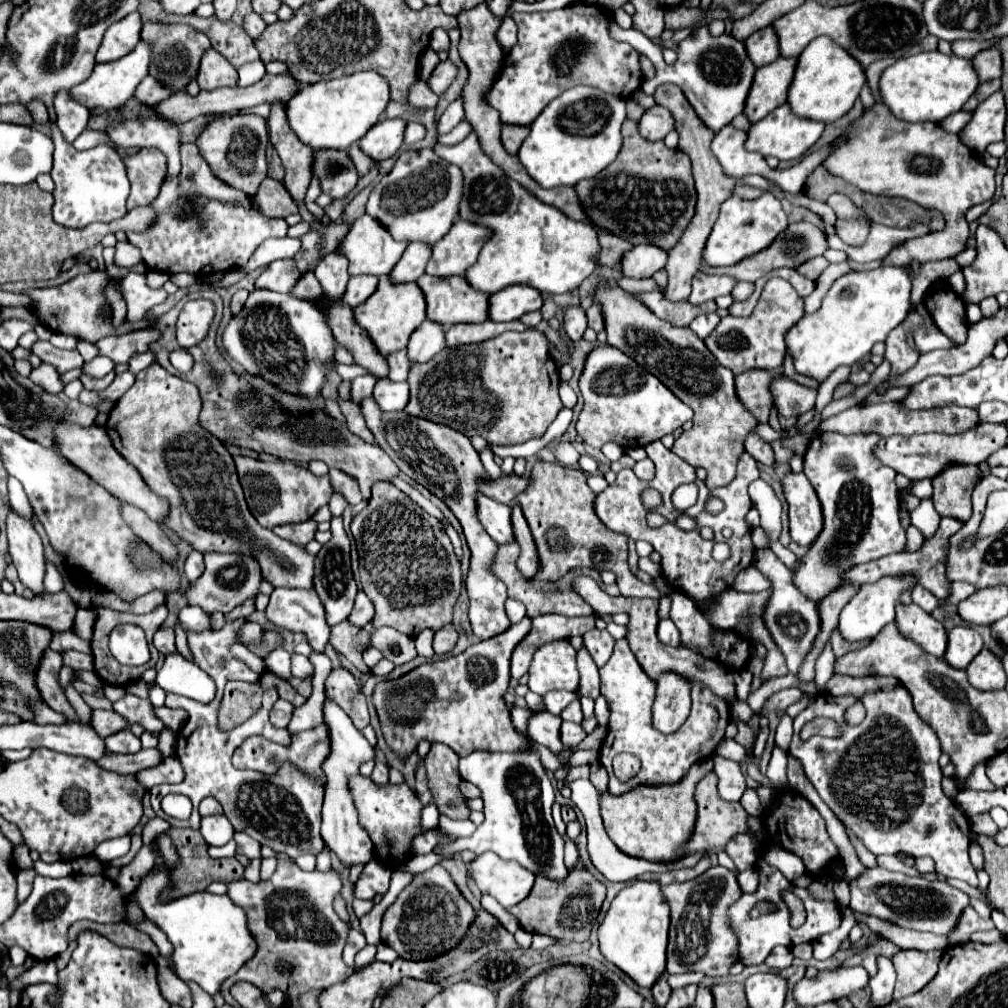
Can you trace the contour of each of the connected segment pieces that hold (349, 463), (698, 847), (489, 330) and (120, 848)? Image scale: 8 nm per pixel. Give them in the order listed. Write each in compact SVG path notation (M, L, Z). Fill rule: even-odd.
M213 289L185 295L169 313L159 317L155 327L159 331L163 331L163 337L161 337L161 343L157 343L157 347L149 347L149 349L157 355L157 363L161 367L165 367L169 373L177 375L177 371L173 369L173 365L169 361L169 353L175 349L181 349L177 339L175 339L175 323L177 323L177 317L179 317L183 305L191 299L209 299L215 303L213 329L209 331L205 341L187 349L195 359L195 367L191 373L181 375L181 379L195 383L199 393L201 393L203 411L201 411L199 423L203 429L207 429L211 435L215 435L219 441L223 441L227 445L237 445L237 447L257 451L257 453L269 453L277 459L295 461L295 463L309 463L313 459L321 459L329 467L337 467L337 469L353 475L359 481L359 487L361 487L365 501L371 495L373 483L393 481L399 475L397 465L389 459L389 455L377 443L373 443L373 445L365 443L361 437L353 435L345 423L339 423L327 411L315 409L315 411L305 413L305 415L289 415L289 411L281 409L281 405L277 401L273 401L267 393L255 391L245 375L233 373L233 369L223 359L221 349L215 343L217 327L219 327L221 317L223 317L223 299ZM211 369L217 371L217 375L219 375L217 379L211 377Z
M711 771L707 773L695 787L695 801L697 801L697 823L695 823L695 831L689 839L689 843L685 843L685 851L693 853L693 851L707 851L707 849L715 849L719 845L725 845L733 835L737 833L749 833L747 829L747 811L741 807L741 803L729 803L723 801L717 793L717 775ZM727 833L725 841L721 839Z
M487 319L485 323L455 323L447 327L447 347L457 347L457 345L467 345L467 343L481 343L485 339L493 339L505 331L527 331L531 329L529 325L521 321L507 321L507 323L497 323Z
M129 835L125 837L119 837L119 839L111 839L111 841L105 841L101 843L99 847L95 847L93 851L93 857L101 863L109 863L111 859L117 859L117 857L123 857L127 851L129 851Z

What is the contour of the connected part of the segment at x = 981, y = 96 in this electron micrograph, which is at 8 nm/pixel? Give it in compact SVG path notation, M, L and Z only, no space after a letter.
M995 79L995 81L985 81L985 83L981 83L979 87L977 87L977 91L971 95L971 99L965 103L965 111L975 111L977 109L977 105L981 103L981 101L985 101L989 95L993 95L995 91L999 91L1001 89L1001 79Z

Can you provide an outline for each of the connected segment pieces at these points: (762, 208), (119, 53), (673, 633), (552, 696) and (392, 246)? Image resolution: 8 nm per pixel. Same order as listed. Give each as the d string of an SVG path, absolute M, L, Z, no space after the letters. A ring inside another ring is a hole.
M765 193L753 201L745 201L731 195L721 205L719 219L709 235L709 243L705 245L705 265L711 265L711 267L735 265L741 259L767 249L775 241L775 237L781 231L785 231L785 227L787 227L787 215L781 207L781 201L775 195Z
M137 11L129 13L125 19L111 25L105 31L105 37L103 37L103 43L101 43L99 51L97 51L95 61L97 63L109 63L109 61L115 61L115 59L127 55L129 51L133 51L133 47L141 39L139 37L141 25L143 25L141 15Z
M661 619L659 621L659 639L665 643L665 645L671 645L671 647L679 647L681 645L681 635L675 627L675 623L671 619Z
M549 691L543 695L543 711L559 715L577 695L571 691Z
M365 213L365 215L361 215L359 219L353 221L349 233L341 241L341 251L349 259L349 275L367 273L367 275L377 275L379 277L379 275L389 273L397 265L397 261L401 259L407 245L409 243L405 243L405 241L395 241L391 237L391 233L377 219L373 219L371 215Z

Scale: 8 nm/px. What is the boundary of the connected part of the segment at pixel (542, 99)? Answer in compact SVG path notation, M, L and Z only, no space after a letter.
M571 3L557 11L517 13L513 15L513 19L517 21L517 27L519 27L519 39L517 39L517 45L503 59L503 71L493 91L489 93L489 105L501 113L503 123L531 125L555 97L559 97L563 91L577 85L597 87L617 97L629 97L641 87L643 83L643 73L639 65L641 53L633 49L629 43L615 41L609 35L609 15L603 7L597 7L591 3Z

